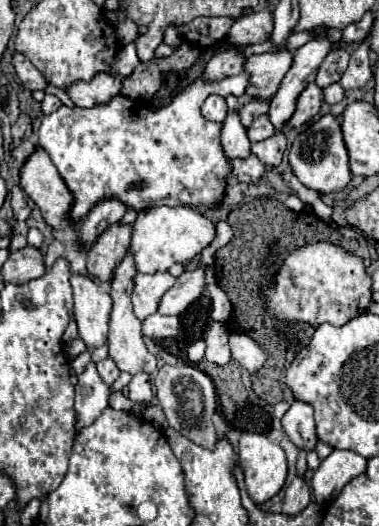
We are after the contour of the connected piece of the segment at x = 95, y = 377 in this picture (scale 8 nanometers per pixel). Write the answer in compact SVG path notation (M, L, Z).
M107 342L99 348L93 350L93 360L85 368L85 372L79 376L77 386L75 386L75 412L77 412L77 422L75 422L75 432L79 434L85 426L93 424L99 414L107 408L107 396L109 396L109 386L101 382L101 376L95 370L95 364L107 356Z

